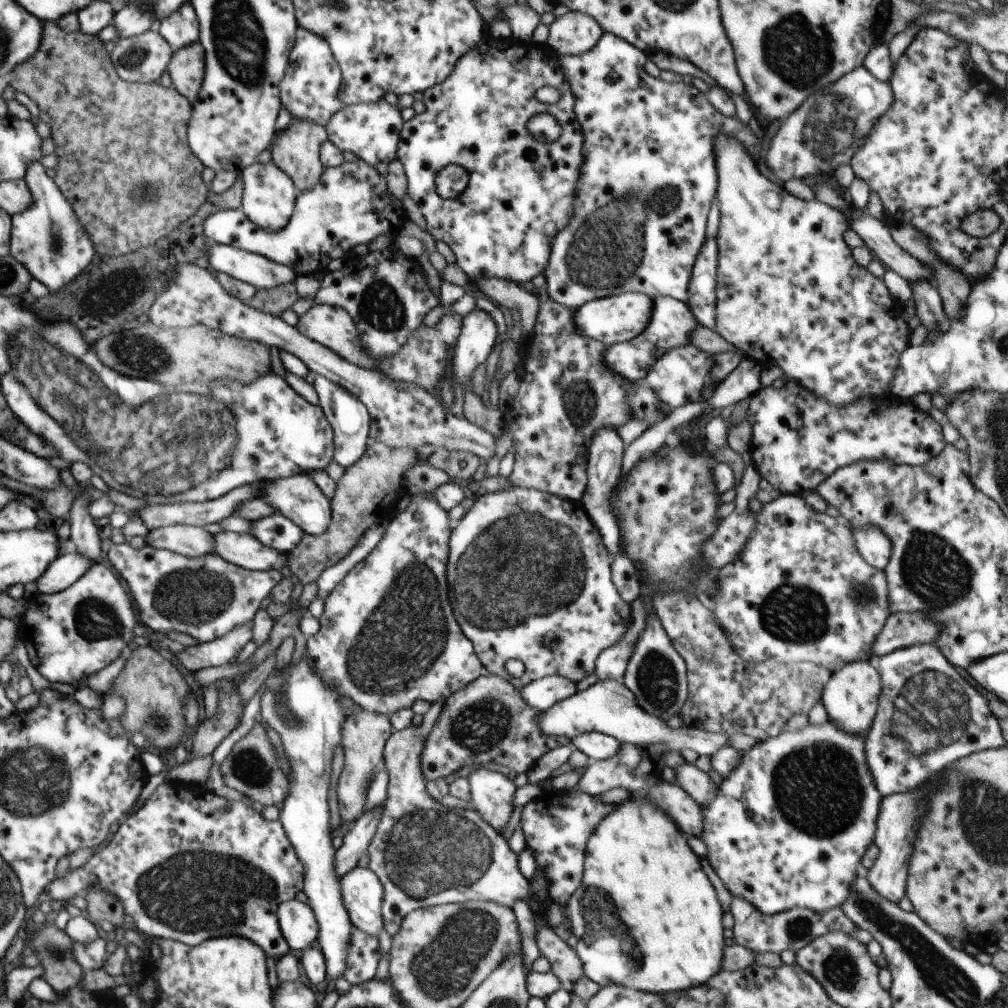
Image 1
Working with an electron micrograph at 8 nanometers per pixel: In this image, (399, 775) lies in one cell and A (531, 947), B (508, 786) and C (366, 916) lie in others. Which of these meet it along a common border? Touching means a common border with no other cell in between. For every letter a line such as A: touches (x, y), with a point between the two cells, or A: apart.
A: touches (525, 901)
B: touches (485, 820)
C: touches (382, 894)

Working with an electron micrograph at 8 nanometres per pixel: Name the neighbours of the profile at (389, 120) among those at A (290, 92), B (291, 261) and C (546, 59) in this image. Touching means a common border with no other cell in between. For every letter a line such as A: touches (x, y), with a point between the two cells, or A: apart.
A: touches (333, 115)
B: touches (367, 162)
C: touches (399, 139)

